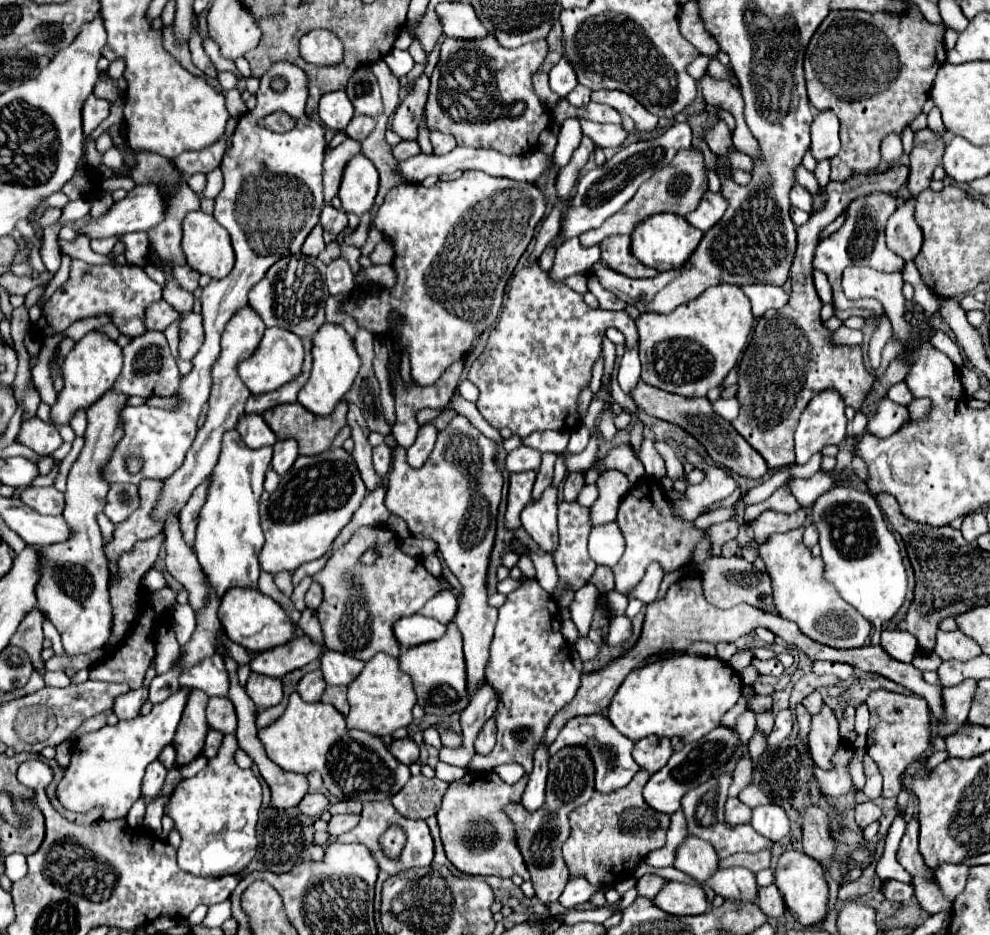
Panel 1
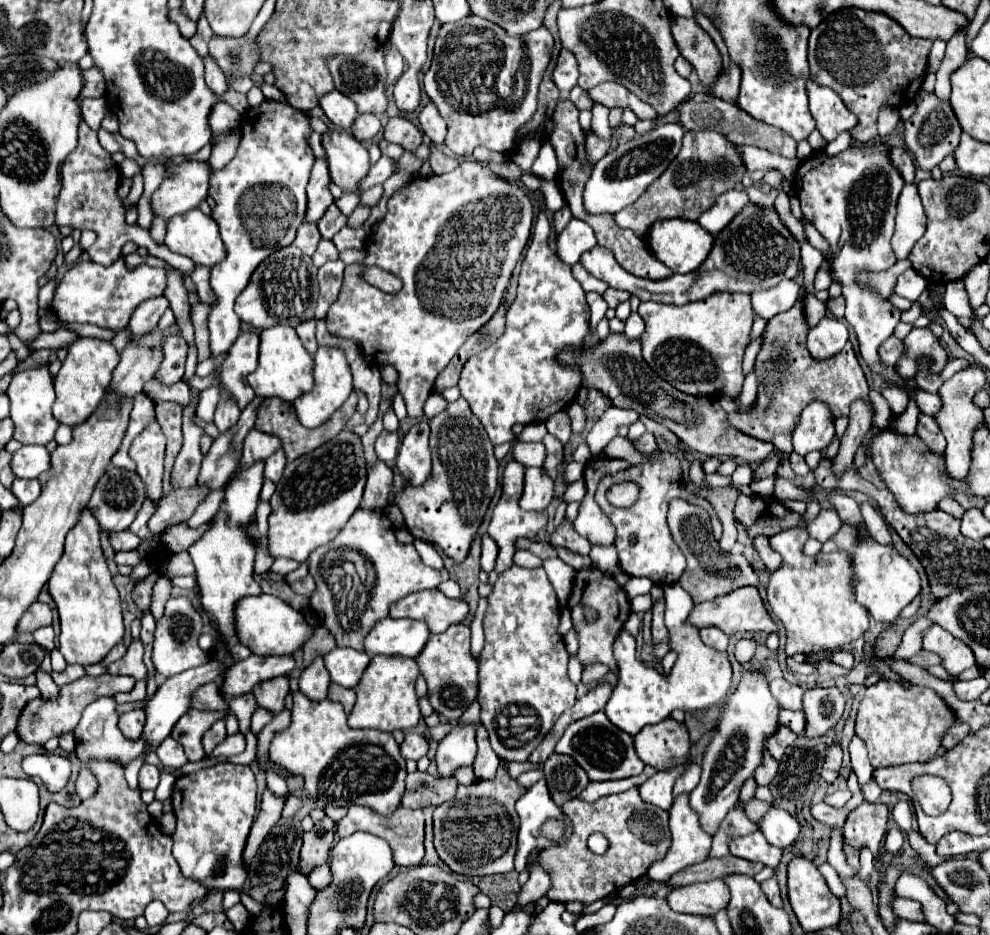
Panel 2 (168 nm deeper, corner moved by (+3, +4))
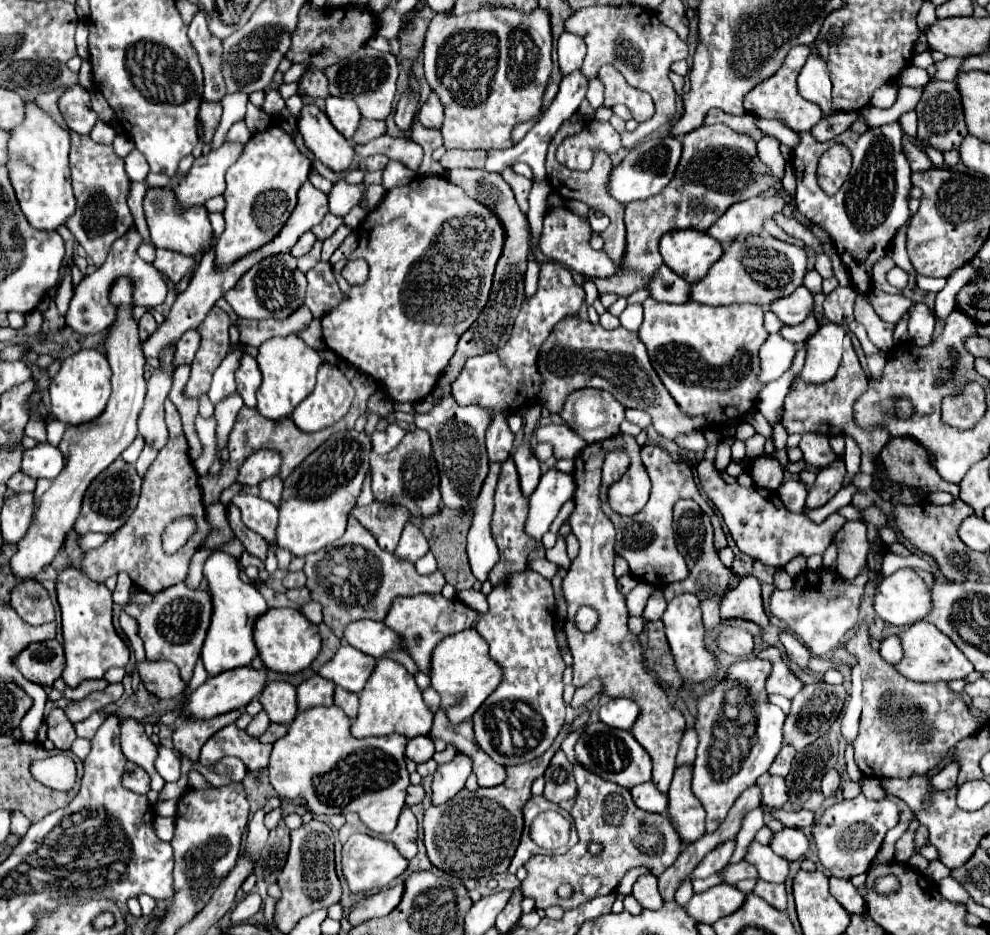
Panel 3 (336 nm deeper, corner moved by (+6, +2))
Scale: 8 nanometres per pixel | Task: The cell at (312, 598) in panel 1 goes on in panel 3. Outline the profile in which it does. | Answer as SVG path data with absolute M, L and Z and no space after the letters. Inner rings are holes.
M288 572L284 576L284 586L286 588L304 588L306 586L306 576L304 572Z

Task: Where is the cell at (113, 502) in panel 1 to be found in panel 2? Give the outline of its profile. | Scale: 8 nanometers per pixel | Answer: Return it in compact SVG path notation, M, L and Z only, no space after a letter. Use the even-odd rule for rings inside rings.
M109 466L107 474L103 474L103 478L99 478L99 482L95 486L95 494L91 496L91 502L87 504L87 508L91 510L91 514L95 514L101 530L121 532L131 526L143 500L145 500L145 486L143 486L143 480L139 478L139 474L117 468L117 466Z

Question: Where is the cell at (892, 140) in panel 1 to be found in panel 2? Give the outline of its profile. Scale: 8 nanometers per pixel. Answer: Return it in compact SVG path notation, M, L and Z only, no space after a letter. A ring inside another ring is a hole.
M883 106L883 110L879 112L877 122L879 122L881 140L887 140L887 136L895 130L895 126L899 122L899 114L897 114L897 110L891 110L891 106Z

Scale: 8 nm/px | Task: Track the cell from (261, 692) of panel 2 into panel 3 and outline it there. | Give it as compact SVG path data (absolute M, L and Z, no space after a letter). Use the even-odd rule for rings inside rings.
M276 680L270 682L262 694L260 694L260 704L264 712L268 714L270 722L278 724L290 724L296 716L296 688L290 682Z

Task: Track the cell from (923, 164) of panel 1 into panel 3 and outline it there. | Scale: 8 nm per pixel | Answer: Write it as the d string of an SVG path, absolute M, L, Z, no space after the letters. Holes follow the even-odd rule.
M932 80L924 86L922 98L916 106L918 114L918 132L916 140L926 142L932 148L940 152L948 152L960 146L962 138L968 134L968 128L964 124L964 114L962 114L962 104L960 104L960 94L954 82L942 82L942 80Z

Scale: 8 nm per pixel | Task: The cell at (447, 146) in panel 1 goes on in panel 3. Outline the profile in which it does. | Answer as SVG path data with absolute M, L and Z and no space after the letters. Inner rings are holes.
M432 92L430 98L420 106L420 112L418 112L418 120L424 128L434 128L434 130L440 130L442 126L442 104L438 100L438 96Z

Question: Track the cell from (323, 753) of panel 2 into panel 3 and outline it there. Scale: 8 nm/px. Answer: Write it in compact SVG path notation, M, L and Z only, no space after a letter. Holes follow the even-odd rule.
M308 708L298 712L292 724L288 726L286 736L274 742L270 756L268 772L270 784L280 798L294 800L304 798L306 806L314 814L346 814L356 812L362 822L374 832L392 832L396 828L402 808L405 807L406 788L408 788L408 770L404 764L404 746L408 738L400 734L388 734L380 738L354 738L350 734L350 718L338 708Z

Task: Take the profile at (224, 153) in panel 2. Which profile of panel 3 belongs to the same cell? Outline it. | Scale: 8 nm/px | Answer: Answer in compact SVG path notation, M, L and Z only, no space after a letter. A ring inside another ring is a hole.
M236 122L226 134L226 142L238 142L238 144L246 144L250 138L252 138L252 132L246 128L244 122Z

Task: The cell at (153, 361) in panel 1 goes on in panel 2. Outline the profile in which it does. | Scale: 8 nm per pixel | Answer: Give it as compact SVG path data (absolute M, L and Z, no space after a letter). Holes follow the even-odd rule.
M169 336L163 342L165 358L161 362L161 368L157 370L155 378L159 378L163 384L171 386L183 378L185 372L185 360L187 360L187 342L181 336Z

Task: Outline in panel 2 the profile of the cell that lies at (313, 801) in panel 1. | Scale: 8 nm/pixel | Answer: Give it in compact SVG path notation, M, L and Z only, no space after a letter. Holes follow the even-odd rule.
M287 796L285 798L285 806L283 806L283 812L281 812L281 816L283 818L289 818L289 816L295 816L297 812L299 812L299 808L301 808L301 798L297 798L297 796Z

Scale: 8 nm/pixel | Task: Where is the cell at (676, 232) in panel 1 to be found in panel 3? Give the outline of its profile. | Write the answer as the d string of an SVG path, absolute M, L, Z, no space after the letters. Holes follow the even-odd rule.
M672 230L662 236L660 254L672 272L694 284L722 256L722 244L700 230Z

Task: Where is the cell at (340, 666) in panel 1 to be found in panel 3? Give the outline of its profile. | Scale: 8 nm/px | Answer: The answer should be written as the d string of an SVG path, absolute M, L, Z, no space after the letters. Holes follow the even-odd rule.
M342 644L340 650L318 670L318 674L342 686L344 690L358 694L372 674L374 664L376 660L372 660L372 656L364 656L350 644Z

